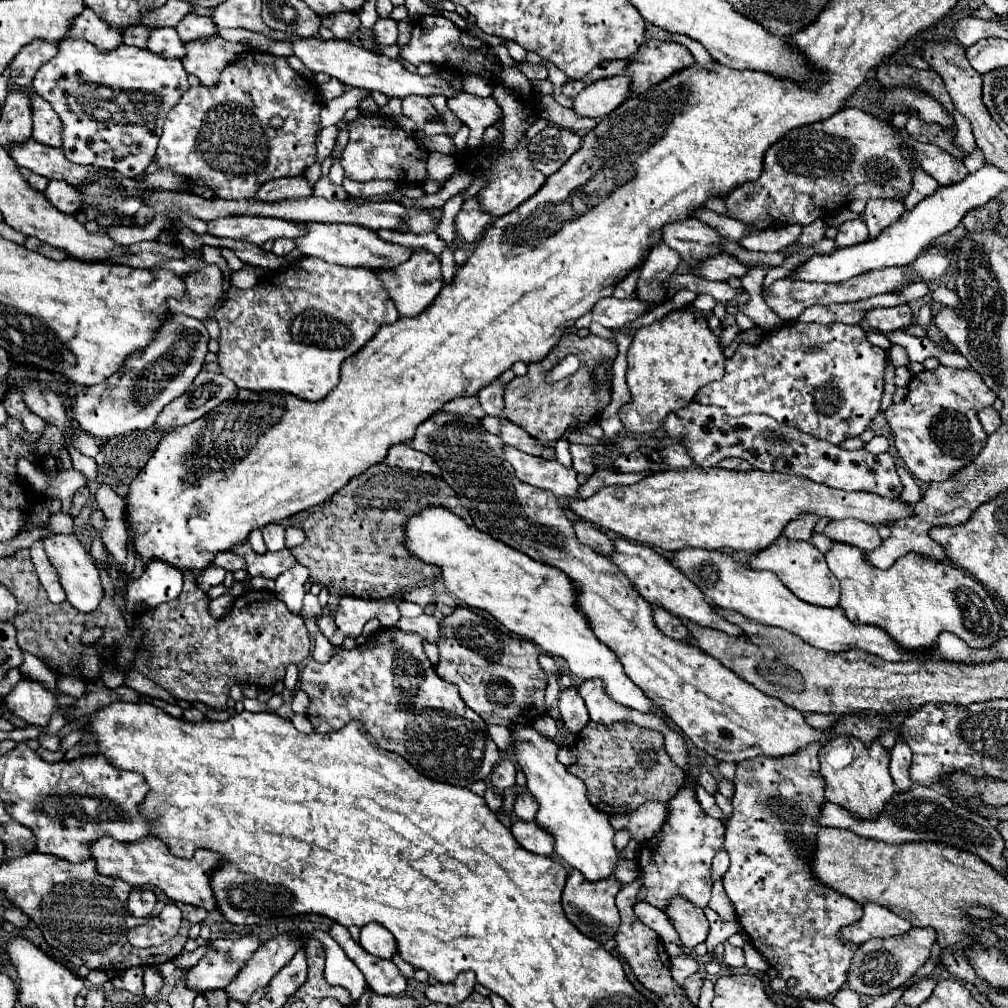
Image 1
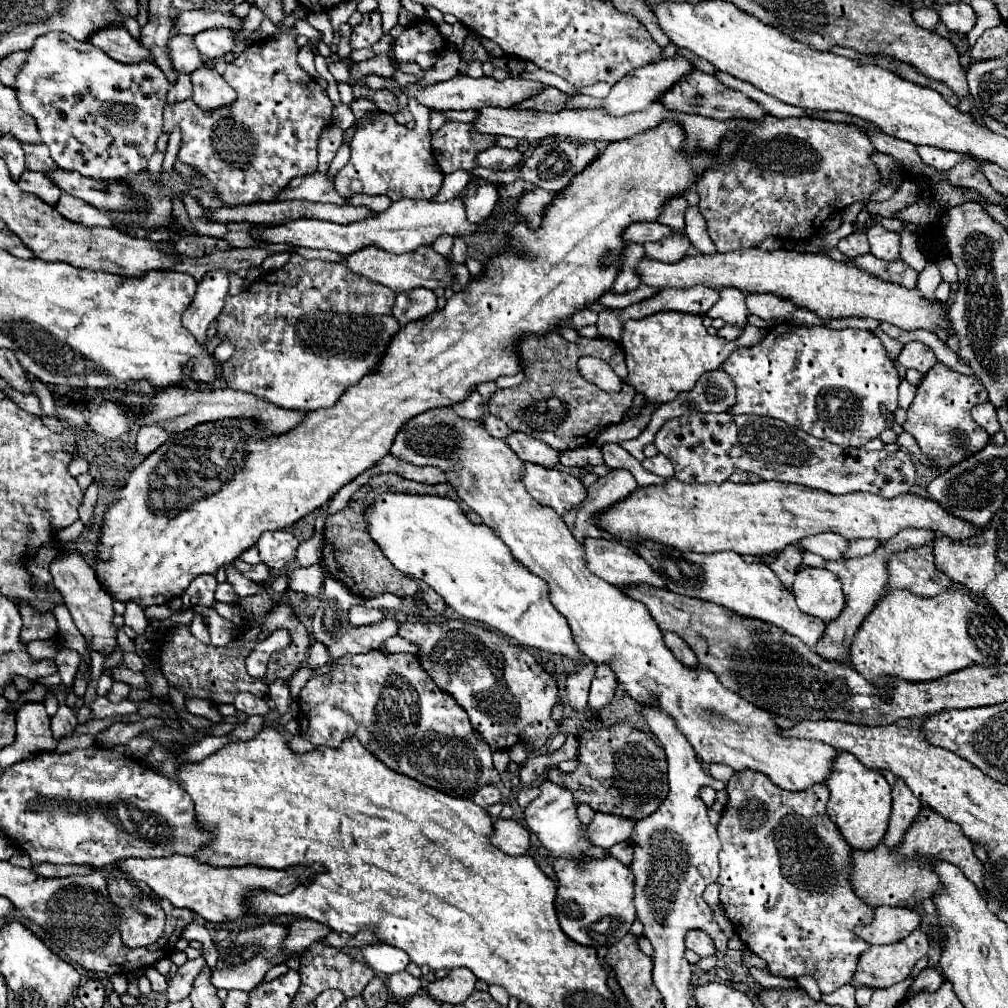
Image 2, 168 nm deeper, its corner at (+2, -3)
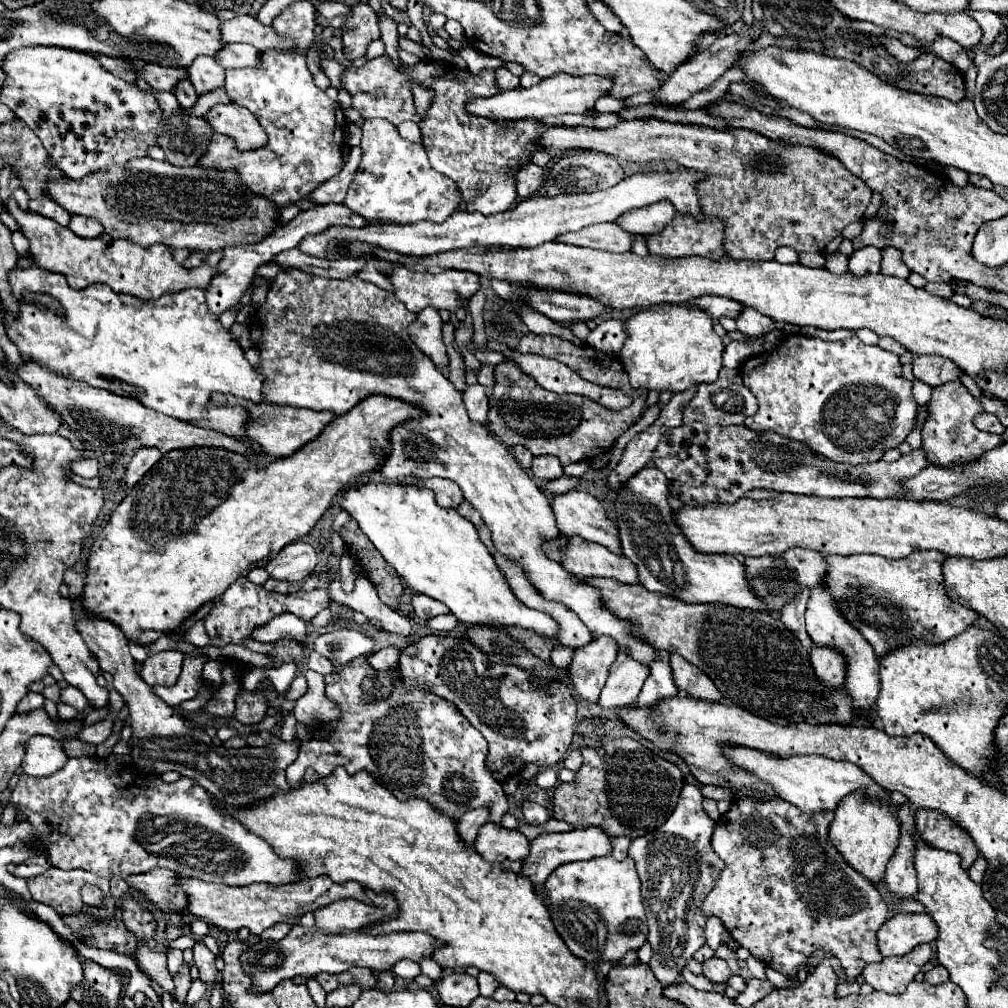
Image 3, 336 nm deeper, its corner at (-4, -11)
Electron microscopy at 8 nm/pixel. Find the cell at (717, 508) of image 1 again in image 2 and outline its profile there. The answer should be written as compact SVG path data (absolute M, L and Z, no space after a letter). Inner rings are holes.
M674 478L668 480L666 484L662 486L646 486L646 488L636 488L636 492L632 492L626 500L614 504L608 512L600 514L598 516L598 526L608 530L610 534L618 536L618 538L624 538L624 540L630 540L630 542L636 542L636 540L654 540L654 542L662 542L662 544L668 544L672 548L678 548L682 552L720 552L720 550L732 550L732 552L738 552L738 554L752 554L752 556L760 556L760 554L772 554L772 552L780 552L784 550L786 546L790 544L796 544L800 538L804 536L812 536L812 534L820 534L820 532L836 532L840 536L844 536L846 540L858 540L858 538L874 538L878 542L886 542L890 540L892 536L896 536L900 530L904 528L924 528L924 530L934 530L934 532L940 532L952 540L966 540L966 538L972 538L974 534L982 532L982 528L976 528L974 524L968 524L966 520L962 518L956 518L952 516L948 510L944 510L938 502L930 500L930 498L922 498L922 496L916 496L916 494L900 494L896 498L884 498L884 496L878 496L878 494L870 494L870 492L852 492L852 494L842 494L842 496L832 496L824 490L812 490L812 488L806 488L806 486L798 486L798 484L782 484L782 482L756 482L756 484L734 484L734 482L722 482L720 486L716 484L682 484L682 482L676 482Z

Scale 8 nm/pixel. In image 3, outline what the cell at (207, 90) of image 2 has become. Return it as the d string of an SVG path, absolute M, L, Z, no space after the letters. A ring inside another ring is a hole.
M236 102L212 106L206 114L206 122L210 122L216 132L232 136L240 150L254 150L266 144L266 132L256 116Z

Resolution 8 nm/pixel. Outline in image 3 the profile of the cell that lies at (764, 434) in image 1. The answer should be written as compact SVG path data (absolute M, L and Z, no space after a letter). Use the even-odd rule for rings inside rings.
M690 422L672 428L664 434L654 450L654 464L670 482L670 494L678 496L688 506L710 502L736 502L752 488L768 488L776 492L814 494L828 498L868 496L868 498L902 498L904 482L920 474L928 460L922 450L910 452L896 462L866 462L846 466L826 460L804 442L786 438L774 430L750 430L746 426L706 426Z

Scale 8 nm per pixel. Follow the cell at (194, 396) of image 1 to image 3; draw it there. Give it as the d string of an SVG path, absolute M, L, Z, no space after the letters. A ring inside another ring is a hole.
M140 448L140 450L132 456L132 460L130 460L128 468L126 468L126 476L124 476L126 486L134 486L160 458L162 458L162 452L160 452L160 450Z

